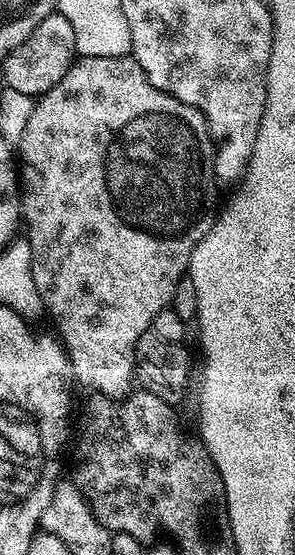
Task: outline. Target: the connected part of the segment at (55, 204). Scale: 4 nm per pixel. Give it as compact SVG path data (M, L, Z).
M130 54L113 58L79 56L69 66L65 78L61 78L61 82L53 86L53 90L35 100L33 114L29 114L29 123L25 125L17 142L17 160L22 165L21 220L25 228L27 224L25 239L31 247L33 282L37 282L37 294L41 294L46 315L51 315L51 320L55 323L54 331L66 351L71 376L79 379L85 387L92 388L92 393L108 398L122 398L133 388L131 380L133 384L137 338L150 332L151 323L157 318L157 314L169 307L179 281L188 275L191 255L197 242L201 242L201 238L205 238L205 234L209 234L215 224L217 177L213 163L213 141L207 130L207 119L193 106L173 98L168 92L157 90L157 86L147 81L147 75Z

